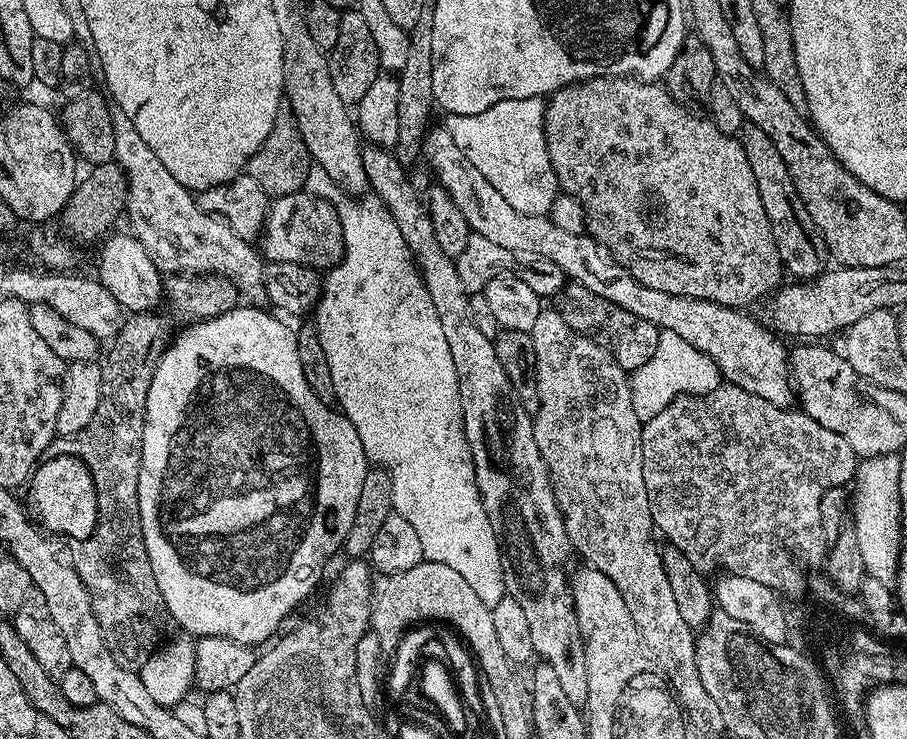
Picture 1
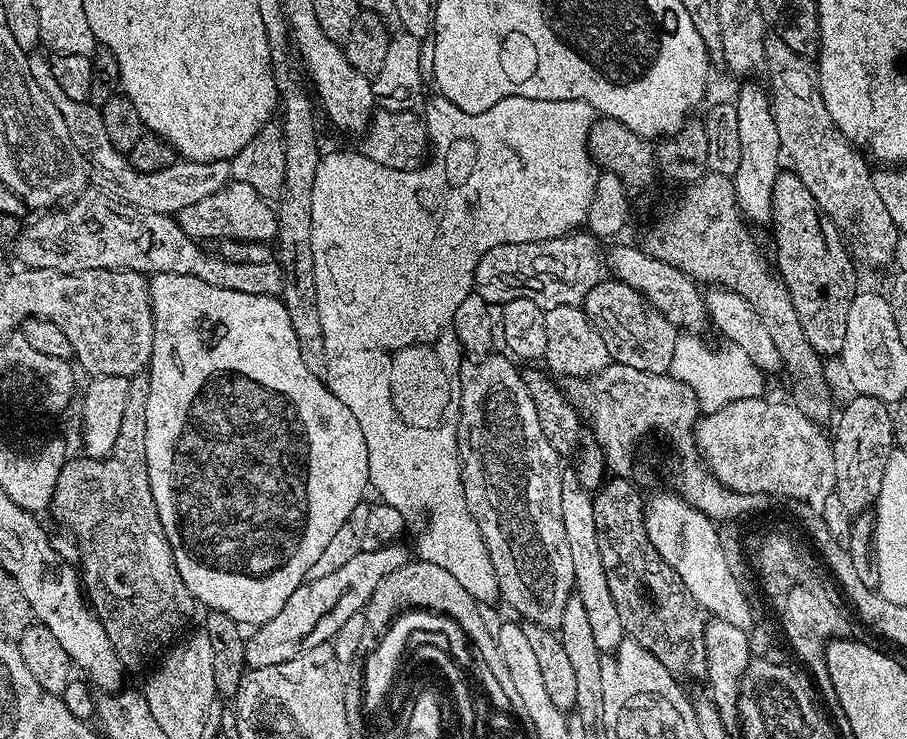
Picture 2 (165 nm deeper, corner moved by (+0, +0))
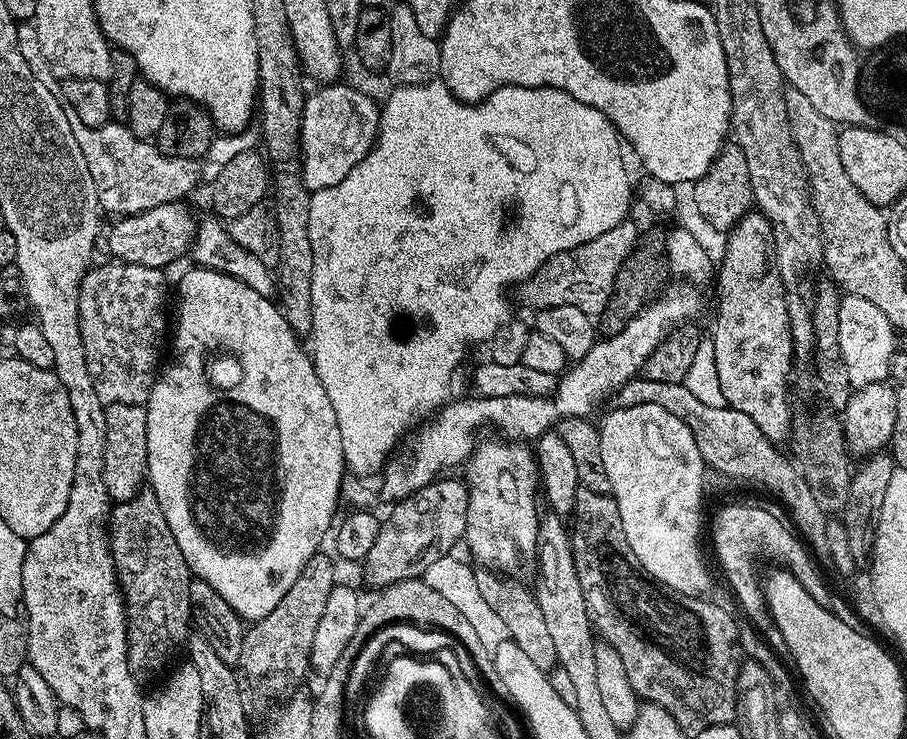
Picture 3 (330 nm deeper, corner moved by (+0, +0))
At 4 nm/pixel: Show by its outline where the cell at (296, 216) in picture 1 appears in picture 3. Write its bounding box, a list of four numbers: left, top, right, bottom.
[108,203,197,270]

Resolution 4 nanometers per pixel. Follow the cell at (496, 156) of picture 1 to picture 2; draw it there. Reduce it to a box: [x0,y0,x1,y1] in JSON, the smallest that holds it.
[310,94,598,606]

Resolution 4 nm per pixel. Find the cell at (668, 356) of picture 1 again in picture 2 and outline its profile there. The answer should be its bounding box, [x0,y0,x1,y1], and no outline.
[668,335,758,413]

